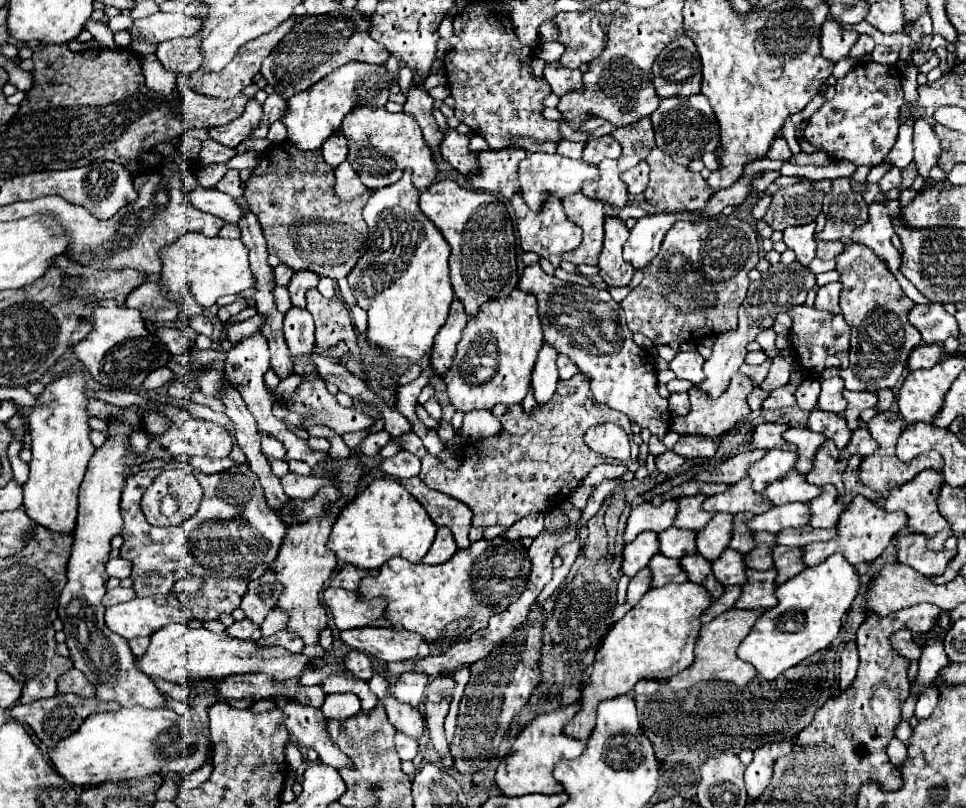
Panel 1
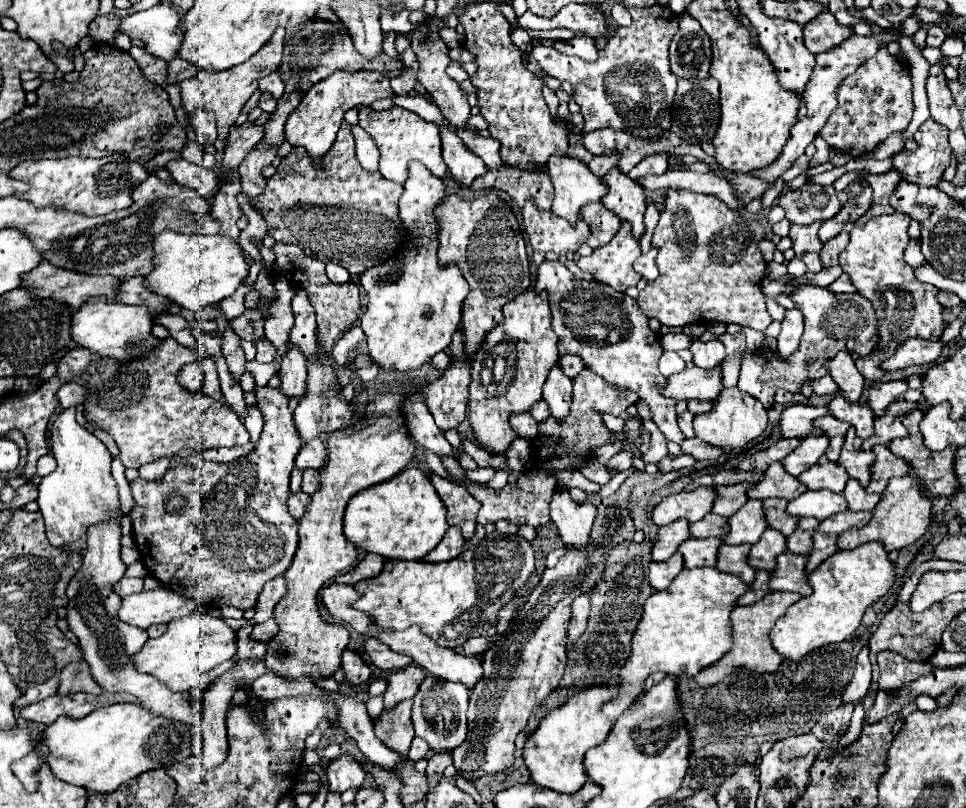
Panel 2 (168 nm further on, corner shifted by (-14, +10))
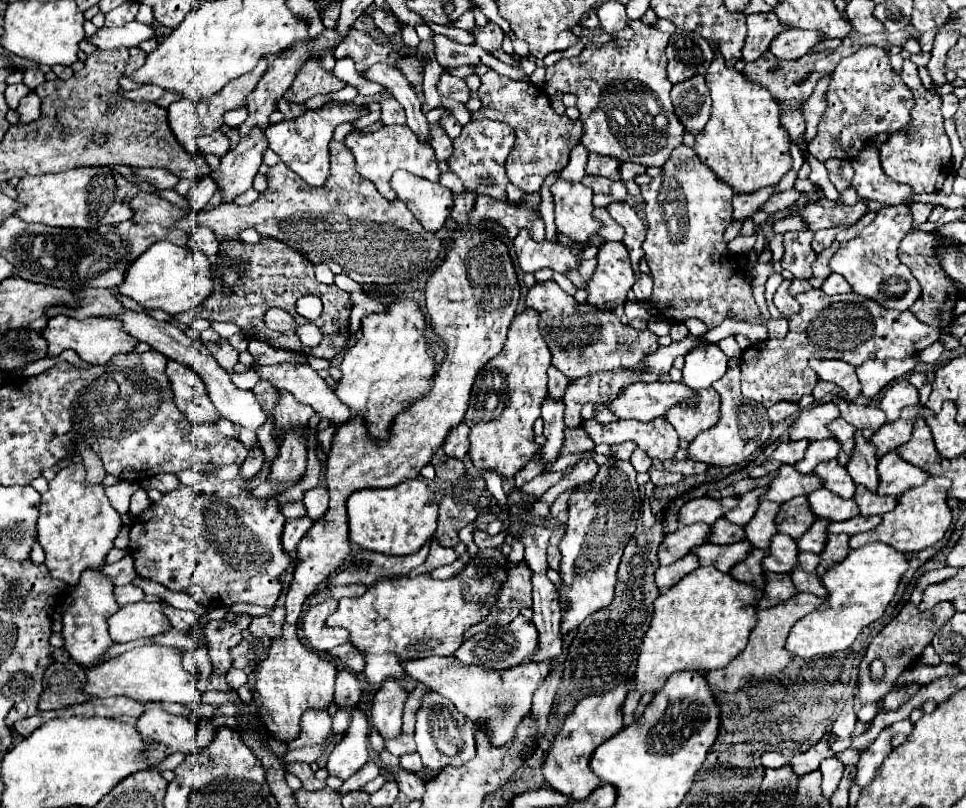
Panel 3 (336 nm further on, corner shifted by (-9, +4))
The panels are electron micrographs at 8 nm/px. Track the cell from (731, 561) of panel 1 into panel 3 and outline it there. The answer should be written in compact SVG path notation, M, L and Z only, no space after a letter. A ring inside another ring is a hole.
M775 534L771 538L769 554L763 558L761 566L767 572L789 572L797 564L797 544L787 534Z

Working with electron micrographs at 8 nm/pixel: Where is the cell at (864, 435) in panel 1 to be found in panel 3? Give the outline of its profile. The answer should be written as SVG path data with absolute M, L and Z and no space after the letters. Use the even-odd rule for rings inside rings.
M907 406L907 408L903 408L899 420L881 426L869 440L875 446L875 456L879 458L879 456L895 450L897 446L905 444L907 440L911 440L913 420L917 416L919 416L919 408L917 406Z

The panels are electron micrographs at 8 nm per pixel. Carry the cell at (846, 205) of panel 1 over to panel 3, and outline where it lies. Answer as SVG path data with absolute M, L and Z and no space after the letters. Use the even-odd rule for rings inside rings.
M837 228L815 232L815 238L813 238L813 250L819 254L819 252L823 252L825 248L829 248L829 246L831 246L831 242L835 240L835 234L837 234L837 232L839 232Z

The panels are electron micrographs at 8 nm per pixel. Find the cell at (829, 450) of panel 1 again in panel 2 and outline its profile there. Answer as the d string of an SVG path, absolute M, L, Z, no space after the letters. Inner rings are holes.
M850 428L846 434L846 442L844 442L838 464L846 468L850 478L856 478L866 488L872 478L872 464L874 462L876 462L874 452L866 452L862 448L862 438L858 438L856 430Z

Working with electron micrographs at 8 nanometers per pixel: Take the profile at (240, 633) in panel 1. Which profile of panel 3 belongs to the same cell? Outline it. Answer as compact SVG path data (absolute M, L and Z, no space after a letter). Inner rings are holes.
M247 666L247 668L231 668L229 672L227 672L227 682L229 682L229 686L231 688L239 688L239 686L243 686L245 682L247 682L247 676L251 674L255 670L255 666Z

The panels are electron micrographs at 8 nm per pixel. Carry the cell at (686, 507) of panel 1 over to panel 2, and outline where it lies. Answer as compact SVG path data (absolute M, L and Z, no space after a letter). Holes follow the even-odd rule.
M734 484L734 486L716 488L718 498L716 498L716 504L714 504L712 512L718 514L718 516L726 516L726 518L736 514L748 502L746 492L750 490L750 486L752 484Z

